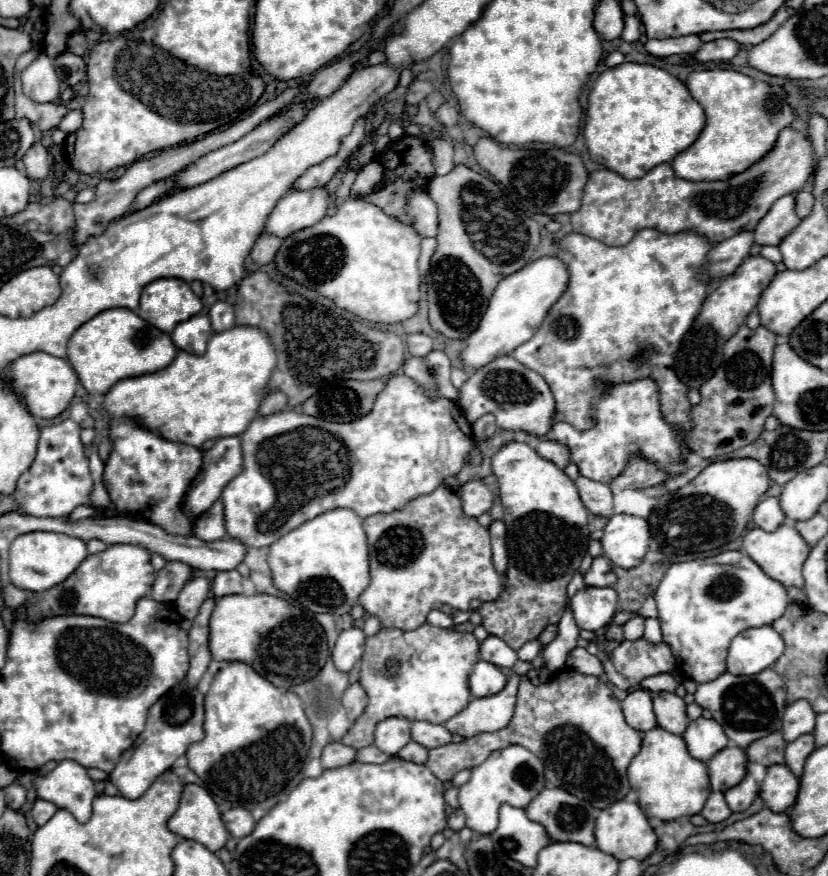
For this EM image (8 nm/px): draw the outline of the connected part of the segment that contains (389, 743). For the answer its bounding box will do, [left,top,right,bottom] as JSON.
[374,718,412,756]

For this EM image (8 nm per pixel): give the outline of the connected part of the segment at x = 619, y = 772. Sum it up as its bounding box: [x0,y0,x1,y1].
[426,670,642,808]

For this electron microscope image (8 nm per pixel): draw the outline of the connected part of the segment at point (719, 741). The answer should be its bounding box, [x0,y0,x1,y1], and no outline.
[682,716,728,762]

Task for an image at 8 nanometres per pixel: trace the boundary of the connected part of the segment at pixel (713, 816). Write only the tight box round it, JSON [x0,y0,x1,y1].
[700,792,732,822]

